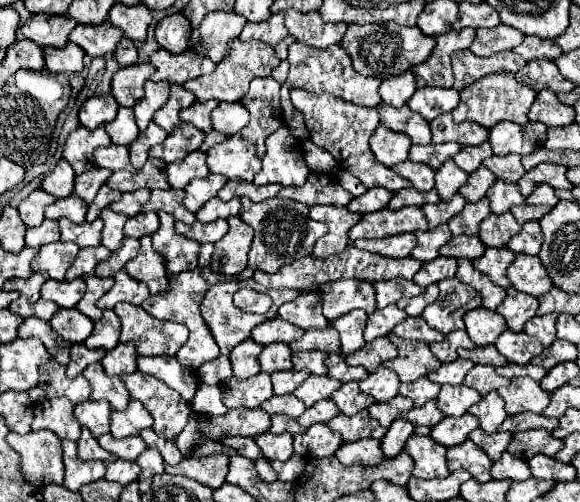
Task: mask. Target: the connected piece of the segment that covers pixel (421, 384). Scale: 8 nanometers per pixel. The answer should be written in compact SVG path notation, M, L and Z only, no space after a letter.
M420 377L412 383L400 383L400 395L410 397L414 401L414 407L422 407L426 401L436 399L440 387L432 383L428 377Z

